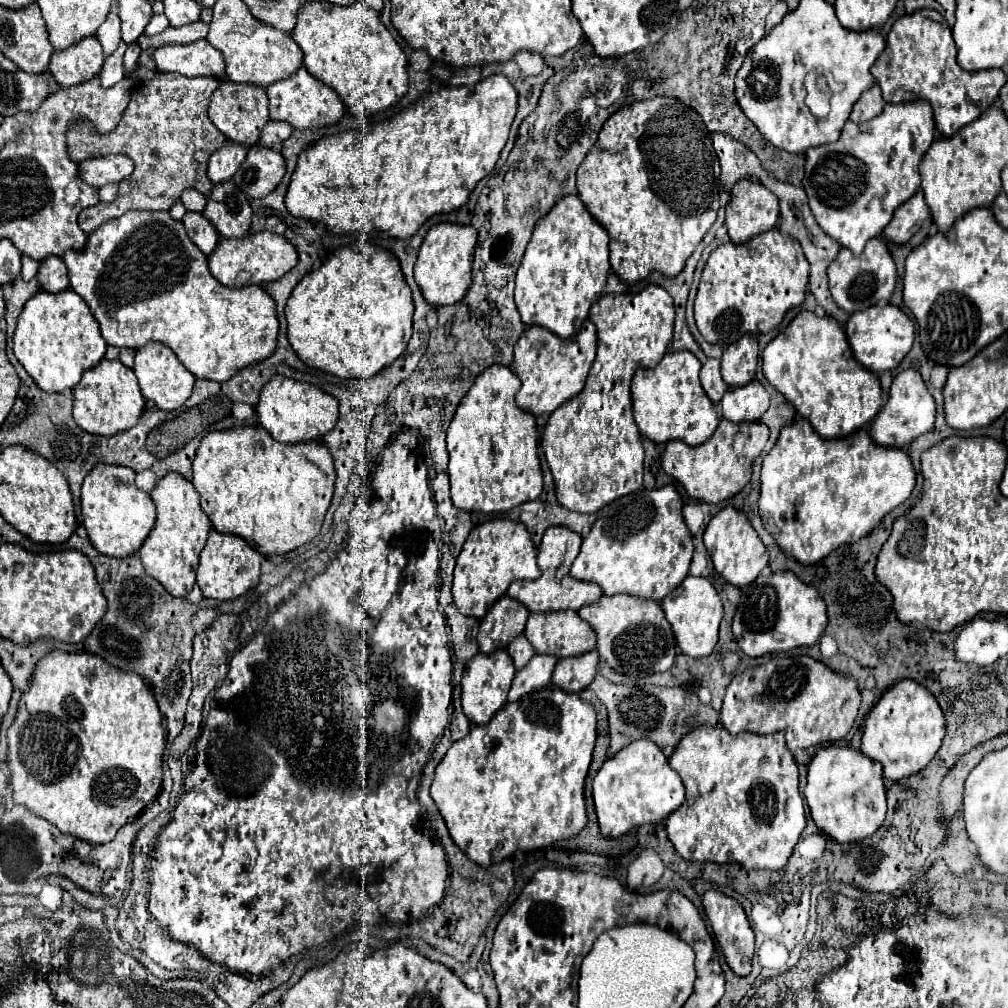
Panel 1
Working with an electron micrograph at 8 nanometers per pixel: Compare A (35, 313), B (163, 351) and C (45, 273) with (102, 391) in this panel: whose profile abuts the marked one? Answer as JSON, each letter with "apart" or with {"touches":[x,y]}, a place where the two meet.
{"A":{"touches":[84,371]},"B":{"touches":[138,383]},"C":"apart"}

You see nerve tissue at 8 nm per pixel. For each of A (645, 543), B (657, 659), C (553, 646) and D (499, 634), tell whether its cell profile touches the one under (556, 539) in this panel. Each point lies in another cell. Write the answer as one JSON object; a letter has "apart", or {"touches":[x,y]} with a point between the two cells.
{"A":{"touches":[580,579]},"B":{"touches":[589,603]},"C":{"touches":[554,610]},"D":{"touches":[520,602]}}

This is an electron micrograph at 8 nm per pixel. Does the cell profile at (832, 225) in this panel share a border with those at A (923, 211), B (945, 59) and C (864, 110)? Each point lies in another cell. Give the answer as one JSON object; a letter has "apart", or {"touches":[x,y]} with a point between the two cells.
{"A":{"touches":[895,209]},"B":{"touches":[919,99]},"C":{"touches":[870,119]}}

